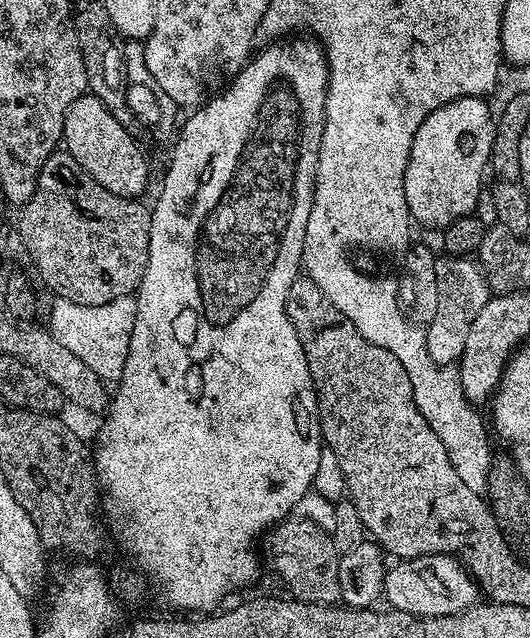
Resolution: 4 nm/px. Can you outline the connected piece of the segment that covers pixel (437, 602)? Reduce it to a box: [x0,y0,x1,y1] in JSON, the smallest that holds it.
[383,553,478,617]

